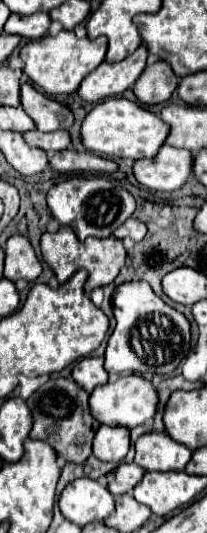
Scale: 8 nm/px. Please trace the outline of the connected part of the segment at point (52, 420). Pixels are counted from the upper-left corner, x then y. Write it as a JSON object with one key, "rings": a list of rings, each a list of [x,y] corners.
{"rings":[[[49,379],[45,385],[41,385],[29,399],[27,405],[33,411],[33,429],[31,439],[43,439],[47,441],[57,455],[61,455],[65,461],[81,463],[91,455],[91,441],[95,437],[95,431],[99,429],[99,423],[93,419],[89,411],[89,393],[81,389],[73,379]]]}

